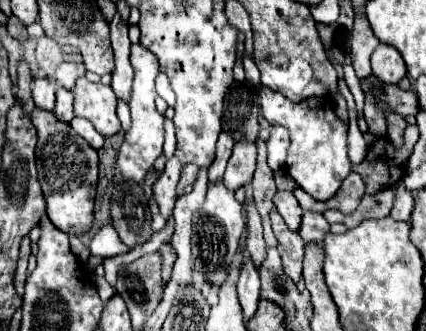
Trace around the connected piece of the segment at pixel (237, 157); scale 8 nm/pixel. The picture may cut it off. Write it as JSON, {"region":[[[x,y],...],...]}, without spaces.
{"region":[[[236,144],[232,156],[228,160],[228,168],[224,172],[224,186],[230,192],[236,192],[240,186],[252,180],[256,170],[256,144]]]}

